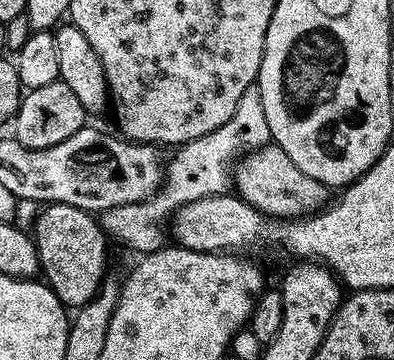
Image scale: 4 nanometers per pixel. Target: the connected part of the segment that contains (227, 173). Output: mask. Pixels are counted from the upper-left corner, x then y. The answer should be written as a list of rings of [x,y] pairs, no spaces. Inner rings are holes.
[[[254,86],[245,91],[244,96],[237,103],[234,116],[220,128],[212,133],[205,134],[204,137],[195,138],[178,146],[174,151],[175,155],[166,162],[163,175],[163,183],[155,191],[155,194],[144,202],[130,202],[129,205],[114,206],[98,214],[99,227],[106,232],[110,240],[123,243],[125,246],[137,251],[139,255],[149,252],[163,250],[167,245],[165,240],[165,225],[174,216],[175,212],[193,201],[200,200],[201,197],[226,194],[233,181],[233,164],[248,151],[255,151],[259,147],[268,146],[272,140],[269,133],[269,123],[265,118],[265,111],[261,104],[259,89]]]

